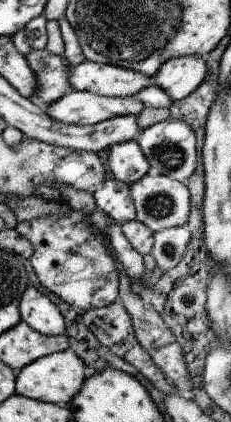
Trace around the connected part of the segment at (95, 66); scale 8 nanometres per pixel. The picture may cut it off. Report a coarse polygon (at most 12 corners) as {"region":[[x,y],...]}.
{"region":[[113,65],[71,66],[71,90],[129,97],[151,77]]}

